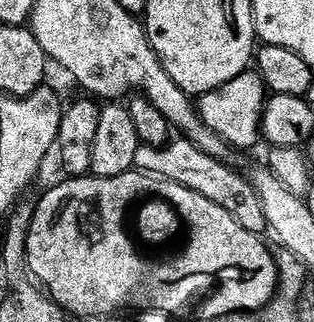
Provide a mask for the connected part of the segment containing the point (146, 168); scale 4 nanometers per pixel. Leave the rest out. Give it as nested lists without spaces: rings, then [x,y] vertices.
[[[172,138],[166,144],[139,144],[134,150],[132,168],[140,174],[166,178],[170,184],[190,186],[192,192],[202,194],[202,198],[214,202],[217,208],[228,212],[234,222],[246,231],[263,233],[266,228],[264,215],[258,194],[252,189],[251,179],[224,163],[228,162],[221,157],[206,154],[186,139]]]

